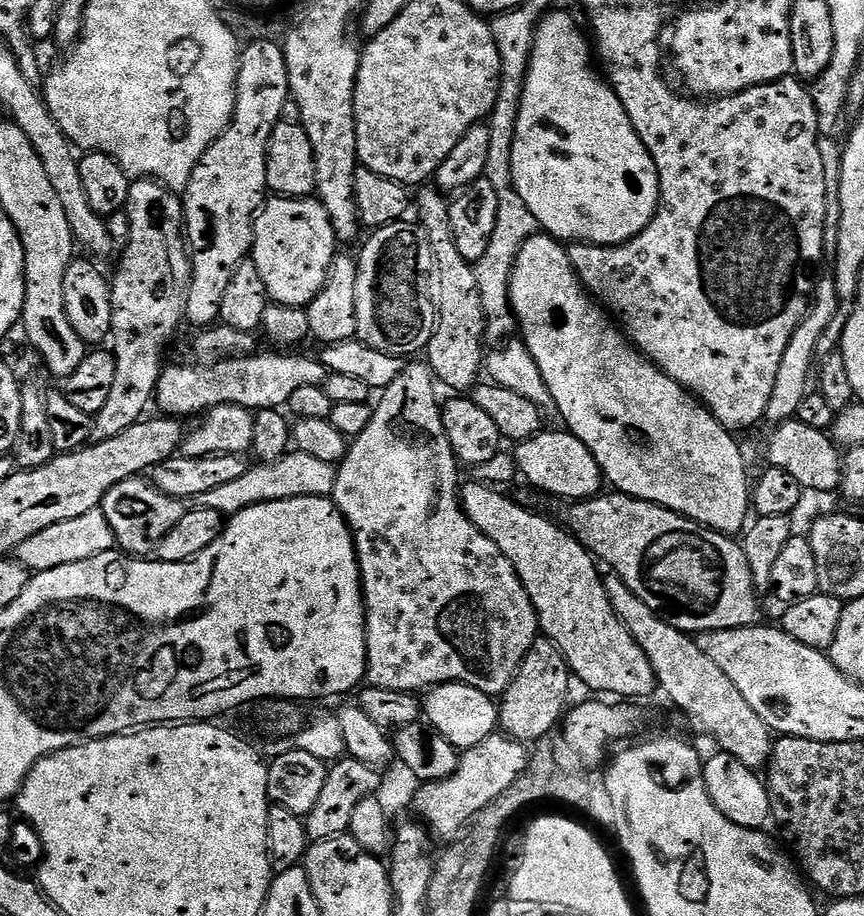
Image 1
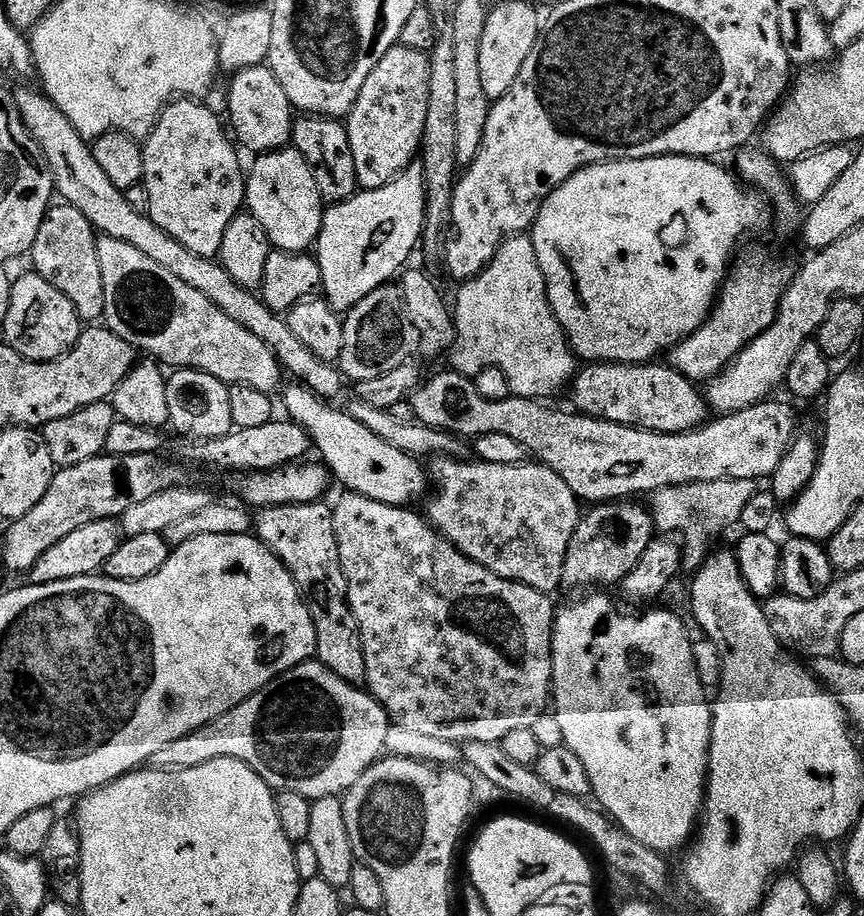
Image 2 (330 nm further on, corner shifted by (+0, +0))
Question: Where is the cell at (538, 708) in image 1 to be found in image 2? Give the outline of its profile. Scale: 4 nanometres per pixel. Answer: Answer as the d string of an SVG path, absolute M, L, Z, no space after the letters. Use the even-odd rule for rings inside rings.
M609 502L591 509L592 513L585 515L579 526L574 530L574 538L570 538L570 550L566 550L566 566L562 566L563 587L584 588L580 590L608 590L611 584L619 585L638 566L638 558L642 558L646 546L654 538L652 513L640 502Z

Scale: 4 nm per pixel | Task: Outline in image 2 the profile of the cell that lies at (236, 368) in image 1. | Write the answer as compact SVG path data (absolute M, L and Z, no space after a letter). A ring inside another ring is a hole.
M447 370L448 372L440 372L437 376L432 376L423 381L420 387L412 393L410 399L414 408L414 414L417 421L424 424L426 427L436 428L439 432L452 433L457 438L475 438L478 436L485 436L486 434L506 434L506 438L514 438L514 442L518 442L523 446L525 453L533 461L544 464L550 470L554 470L554 474L558 474L562 478L562 482L566 482L566 486L570 486L570 490L574 490L577 500L587 502L589 505L599 506L609 502L624 502L629 498L640 498L640 495L651 494L659 492L662 488L678 488L682 484L701 484L702 482L718 482L719 480L737 480L738 478L746 478L747 480L754 480L757 482L763 481L762 478L770 478L774 474L774 470L778 470L778 462L782 462L782 458L786 454L786 450L792 444L794 437L797 435L798 427L796 428L796 416L784 404L779 404L776 398L769 398L738 412L730 412L727 414L717 415L711 419L703 428L695 428L693 432L679 432L678 434L666 434L665 432L646 432L642 428L627 428L621 424L614 422L606 422L605 420L597 420L594 416L581 416L575 411L567 410L568 412L559 412L556 408L547 408L547 403L539 400L527 400L521 396L508 396L502 402L494 402L482 398L482 394L478 394L476 389L475 379L461 376L455 370Z

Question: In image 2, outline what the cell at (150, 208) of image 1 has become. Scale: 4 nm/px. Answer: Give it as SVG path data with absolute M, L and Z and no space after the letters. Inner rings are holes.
M177 98L164 109L154 130L142 144L144 149L143 186L146 194L150 194L150 210L147 216L167 236L182 242L186 250L194 250L194 254L209 258L219 257L226 226L234 222L234 218L240 215L246 204L246 172L245 169L240 169L239 154L241 153L233 137L226 131L225 121L221 120L199 99Z

